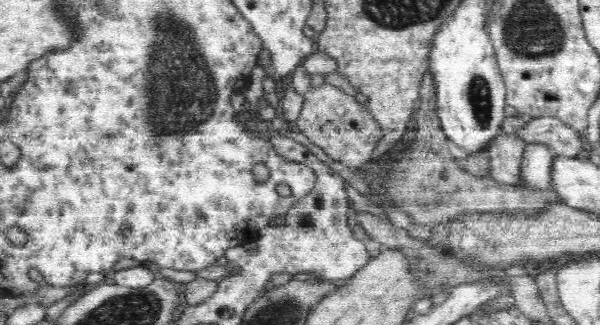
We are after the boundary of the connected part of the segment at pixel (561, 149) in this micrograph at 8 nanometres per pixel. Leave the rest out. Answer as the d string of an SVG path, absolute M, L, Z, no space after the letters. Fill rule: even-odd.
M551 116L527 119L527 124L522 129L509 132L502 131L504 135L517 135L528 144L546 145L552 156L576 158L582 151L581 133Z

